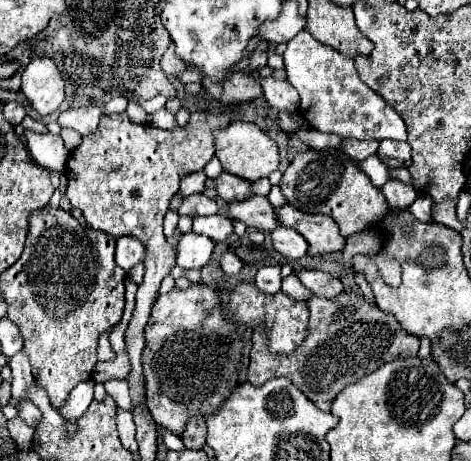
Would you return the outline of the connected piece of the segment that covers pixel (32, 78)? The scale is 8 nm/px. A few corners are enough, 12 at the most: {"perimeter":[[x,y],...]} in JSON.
{"perimeter":[[33,59],[21,91],[41,117],[57,111],[65,81],[53,59]]}

